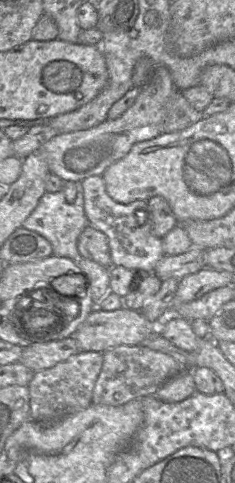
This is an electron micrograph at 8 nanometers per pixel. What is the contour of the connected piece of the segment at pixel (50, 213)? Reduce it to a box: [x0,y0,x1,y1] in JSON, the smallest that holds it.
[23,182,89,262]

